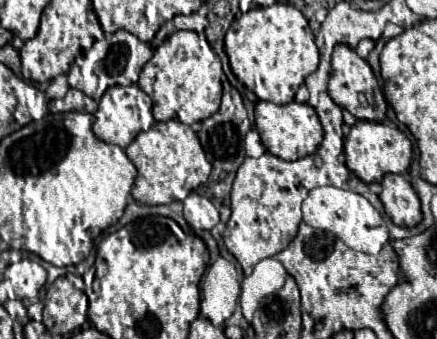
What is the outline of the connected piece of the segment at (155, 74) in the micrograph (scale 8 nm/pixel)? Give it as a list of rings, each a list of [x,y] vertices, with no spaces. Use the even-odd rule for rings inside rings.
[[[177,32],[155,48],[137,84],[153,100],[153,118],[157,122],[177,118],[183,124],[193,124],[219,110],[223,75],[221,61],[204,33]]]

